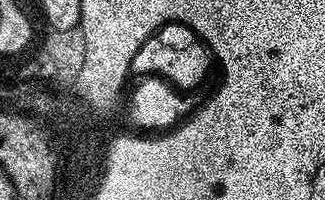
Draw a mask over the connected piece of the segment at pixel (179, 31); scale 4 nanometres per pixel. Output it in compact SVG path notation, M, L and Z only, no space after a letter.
M175 18L157 23L155 27L139 37L127 69L157 69L167 79L167 87L179 99L203 91L203 95L191 105L195 113L205 111L207 108L203 105L203 101L209 95L217 95L217 89L221 89L221 57L217 55L217 49L214 45L209 47L209 41L203 39L203 32L198 31L197 26L187 29L185 25L177 23Z

